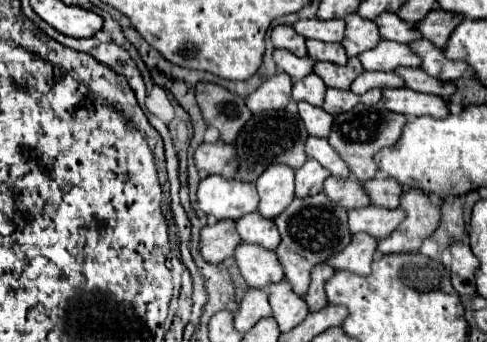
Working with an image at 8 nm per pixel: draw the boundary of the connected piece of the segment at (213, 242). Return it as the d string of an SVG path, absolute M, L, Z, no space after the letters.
M217 221L201 229L201 257L207 263L223 263L227 257L233 257L235 247L241 243L241 237L235 231L235 221Z

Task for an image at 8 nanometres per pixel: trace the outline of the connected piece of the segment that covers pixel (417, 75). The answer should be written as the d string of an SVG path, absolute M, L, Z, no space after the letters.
M397 67L395 73L405 81L405 87L419 91L419 93L431 93L431 95L439 95L443 99L449 99L455 93L455 85L453 83L441 83L439 79L429 79L429 75L425 75L425 71L421 69L413 69L413 67Z

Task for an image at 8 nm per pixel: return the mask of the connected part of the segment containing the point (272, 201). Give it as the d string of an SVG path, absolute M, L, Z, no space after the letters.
M269 167L261 179L257 179L255 187L259 193L257 211L265 219L275 219L291 201L293 201L293 175L291 167Z

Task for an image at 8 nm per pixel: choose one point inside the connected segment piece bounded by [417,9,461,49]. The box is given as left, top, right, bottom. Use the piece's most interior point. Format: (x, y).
(437, 26)

